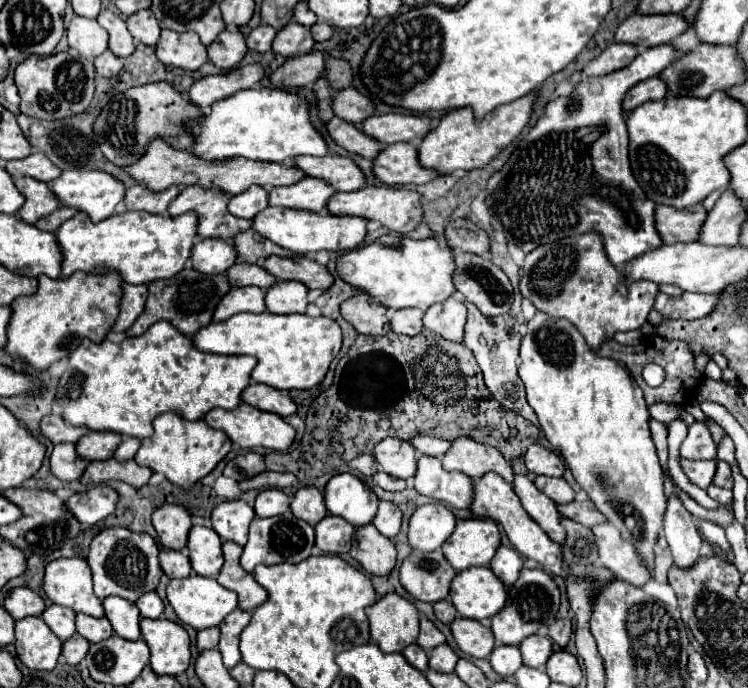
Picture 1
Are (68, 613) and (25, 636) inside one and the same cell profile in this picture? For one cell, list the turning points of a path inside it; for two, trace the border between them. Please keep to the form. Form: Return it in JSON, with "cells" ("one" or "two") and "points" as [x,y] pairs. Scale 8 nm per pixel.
{"cells":"two","points":[[41,617],[50,627],[50,630],[53,630],[63,643]]}

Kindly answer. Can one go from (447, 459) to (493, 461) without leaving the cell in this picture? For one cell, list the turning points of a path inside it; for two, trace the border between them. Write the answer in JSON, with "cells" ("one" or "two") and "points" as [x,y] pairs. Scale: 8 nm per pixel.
{"cells":"one","points":[[470,458]]}

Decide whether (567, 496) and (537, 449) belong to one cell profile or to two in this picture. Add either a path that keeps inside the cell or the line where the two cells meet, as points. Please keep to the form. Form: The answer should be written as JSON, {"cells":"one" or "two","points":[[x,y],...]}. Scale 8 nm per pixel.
{"cells":"two","points":[[535,476],[544,475],[551,477],[562,477]]}

